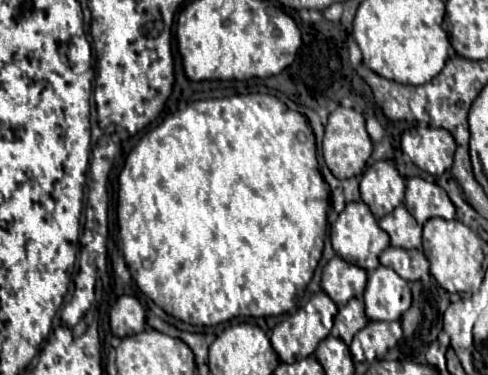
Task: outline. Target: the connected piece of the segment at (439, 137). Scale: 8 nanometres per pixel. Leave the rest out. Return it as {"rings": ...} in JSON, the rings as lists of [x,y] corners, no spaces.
{"rings":[[[417,126],[401,136],[401,150],[427,174],[441,176],[453,164],[455,140],[443,128]]]}

